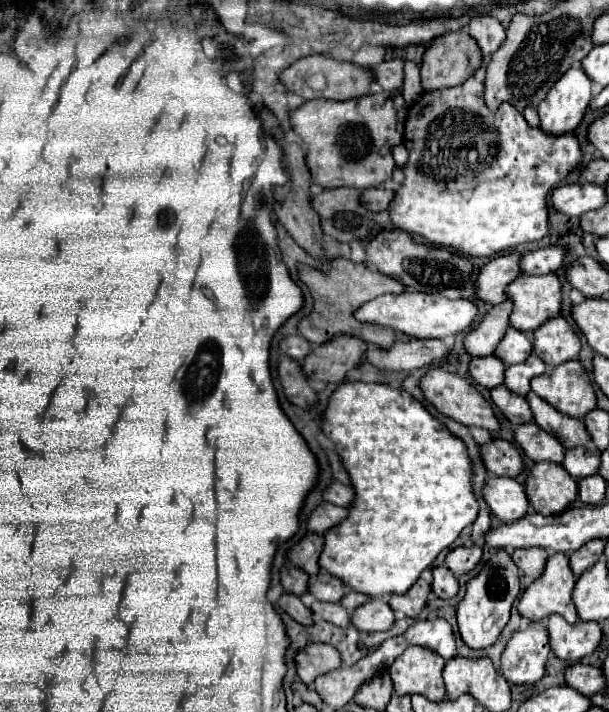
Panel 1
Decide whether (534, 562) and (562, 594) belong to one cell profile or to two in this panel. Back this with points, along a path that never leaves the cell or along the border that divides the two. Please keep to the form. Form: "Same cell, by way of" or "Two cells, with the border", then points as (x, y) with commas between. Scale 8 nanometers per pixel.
Two cells, with the border (530, 581), (538, 580), (544, 574), (547, 558), (551, 555)

